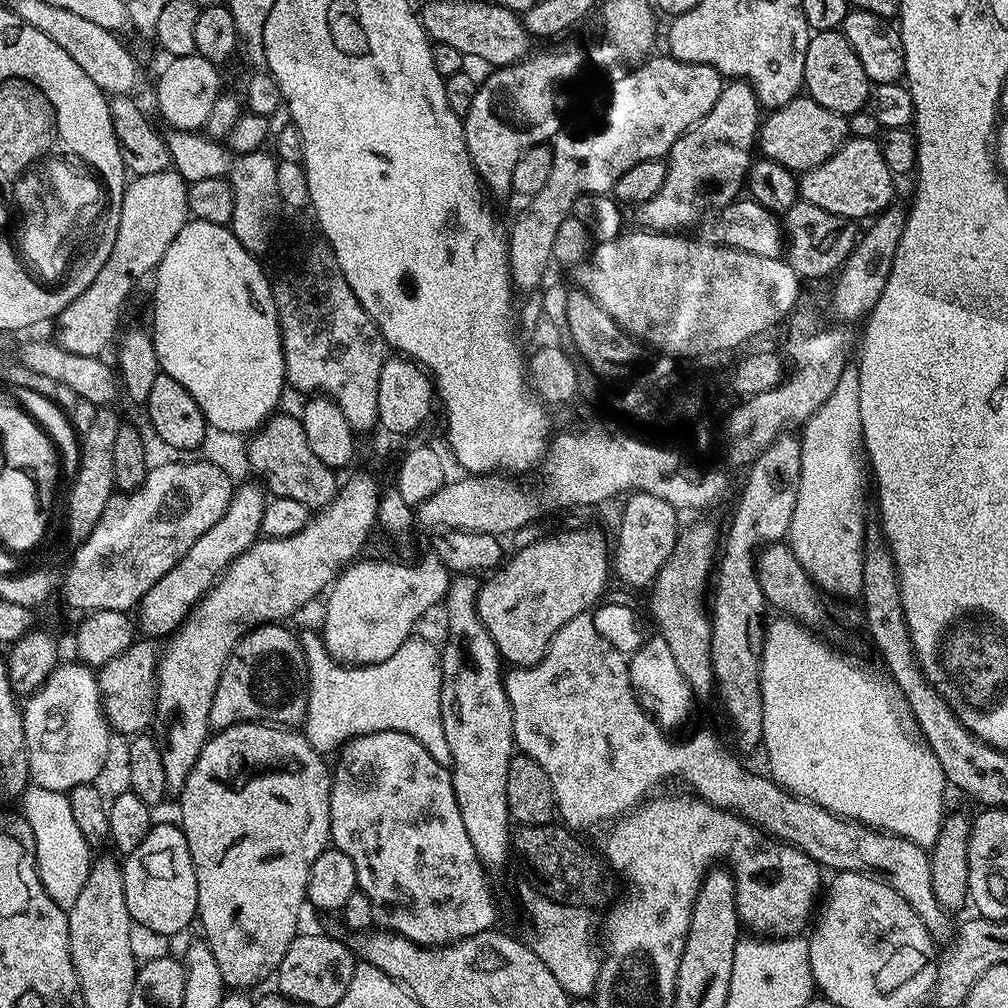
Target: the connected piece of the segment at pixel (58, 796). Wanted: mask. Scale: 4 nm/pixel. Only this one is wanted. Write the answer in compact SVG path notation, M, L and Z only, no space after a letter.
M30 786L22 797L22 814L30 822L36 839L36 869L42 886L58 907L65 910L74 906L82 886L86 886L88 871L92 868L93 853L74 822L69 797L63 792Z

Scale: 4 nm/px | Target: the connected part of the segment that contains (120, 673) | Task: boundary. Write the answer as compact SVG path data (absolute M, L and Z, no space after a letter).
M152 638L137 639L118 658L106 662L99 669L100 694L104 702L104 716L113 733L121 732L124 738L144 734L153 727L156 714L156 669L158 644Z

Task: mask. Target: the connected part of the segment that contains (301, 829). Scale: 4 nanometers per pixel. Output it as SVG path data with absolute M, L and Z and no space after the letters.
M235 724L229 728L221 728L209 735L204 743L202 754L198 754L198 762L194 762L194 770L190 770L190 778L186 778L184 787L178 793L180 799L180 817L178 823L186 838L186 846L190 846L190 858L194 862L194 878L198 882L198 928L204 931L203 943L214 954L214 962L218 962L218 970L222 970L225 985L232 990L252 990L255 984L271 977L279 968L282 958L286 958L286 950L290 950L290 942L298 934L296 928L300 924L300 911L306 908L308 895L308 879L310 866L314 866L314 858L322 854L330 844L330 794L332 793L333 773L324 765L325 757L310 746L303 731L293 730L288 726L275 724Z

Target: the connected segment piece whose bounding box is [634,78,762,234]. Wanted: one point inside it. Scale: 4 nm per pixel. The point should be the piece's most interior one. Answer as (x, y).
(708, 165)

